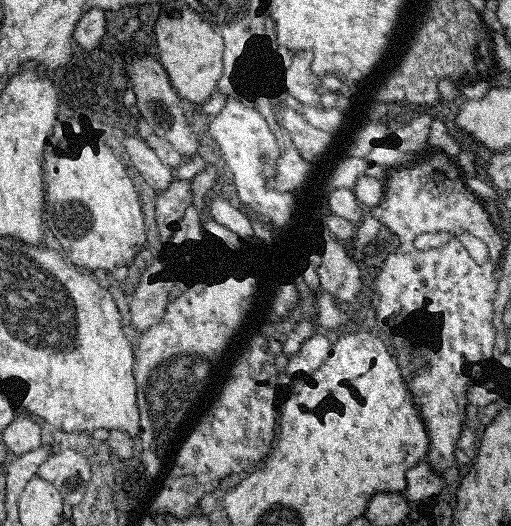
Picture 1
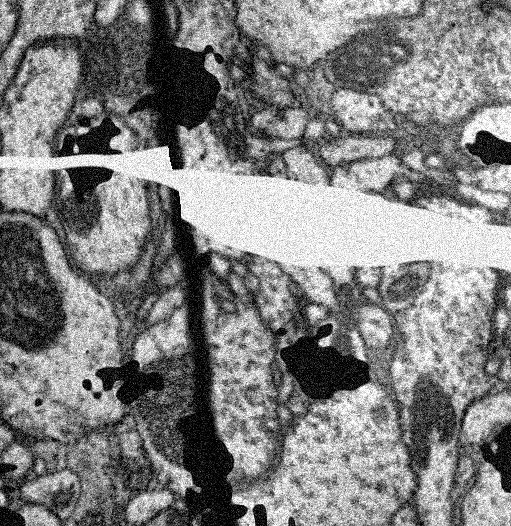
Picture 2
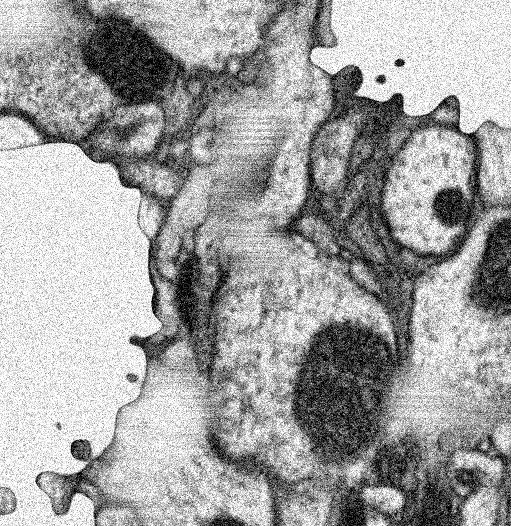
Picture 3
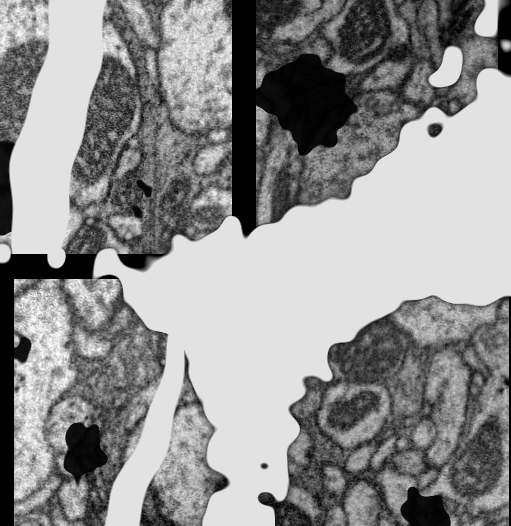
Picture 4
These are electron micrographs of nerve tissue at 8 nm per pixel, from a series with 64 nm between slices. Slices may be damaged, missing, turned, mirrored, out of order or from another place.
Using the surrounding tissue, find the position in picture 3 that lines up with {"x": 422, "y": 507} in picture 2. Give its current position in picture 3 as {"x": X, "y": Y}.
{"x": 67, "y": 482}

